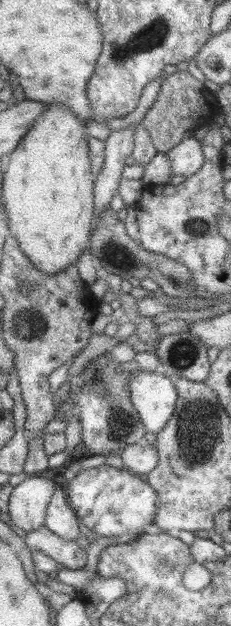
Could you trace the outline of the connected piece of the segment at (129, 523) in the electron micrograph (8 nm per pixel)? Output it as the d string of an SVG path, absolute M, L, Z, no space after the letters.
M104 464L102 466L80 470L68 483L62 483L66 489L69 506L82 519L92 533L102 537L116 537L120 540L138 538L144 527L152 525L158 494L143 477L135 477L128 470Z

